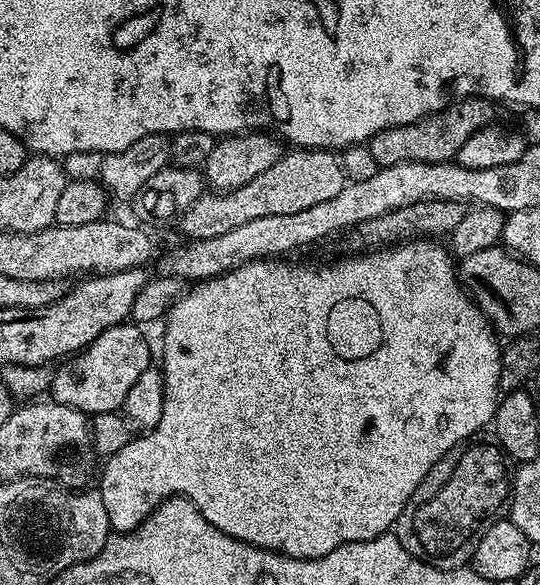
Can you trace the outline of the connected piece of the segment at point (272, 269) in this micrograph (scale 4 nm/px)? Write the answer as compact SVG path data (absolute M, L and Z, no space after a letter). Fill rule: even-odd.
M416 237L411 241L401 242L399 245L388 245L383 249L372 249L367 253L356 253L360 255L354 256L353 259L344 259L341 263L332 263L329 267L315 267L312 263L283 263L286 261L280 257L254 259L241 267L230 269L224 275L215 275L213 279L197 282L193 286L196 287L193 291L191 289L185 290L166 314L168 324L164 327L164 363L162 362L164 400L162 401L162 417L156 427L151 428L147 433L141 434L144 435L141 439L133 437L128 444L122 446L122 449L113 455L107 456L103 460L102 470L98 475L98 483L100 479L98 490L102 497L102 505L106 505L109 528L116 533L135 531L137 527L140 527L148 520L149 515L164 500L183 497L190 500L198 508L202 513L202 517L206 517L206 521L210 521L210 525L222 529L222 533L226 533L243 543L249 543L251 547L260 547L264 551L276 551L279 555L289 555L295 559L317 559L334 549L338 549L344 543L370 541L376 539L379 535L391 532L406 505L406 501L410 501L414 489L418 489L422 477L426 477L426 473L430 473L432 466L450 449L454 449L459 443L471 440L475 436L472 435L475 431L482 430L487 423L489 426L495 420L496 404L502 395L500 390L500 353L502 347L501 344L496 344L498 336L493 331L488 318L481 313L480 308L472 302L471 295L464 290L458 278L457 264L454 262L449 248L444 245L439 247L436 243L439 242L428 237Z

